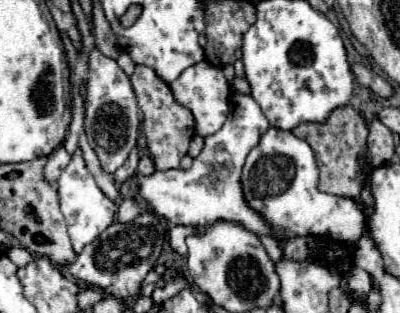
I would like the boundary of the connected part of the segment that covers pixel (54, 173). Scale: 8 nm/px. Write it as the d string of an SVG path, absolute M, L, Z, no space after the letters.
M61 147L55 155L51 155L51 159L47 161L47 165L45 165L45 177L47 177L47 181L51 181L51 183L55 183L57 179L59 179L59 175L61 175L61 171L67 167L67 163L69 163L69 159L71 159L71 155L65 151L65 147Z

